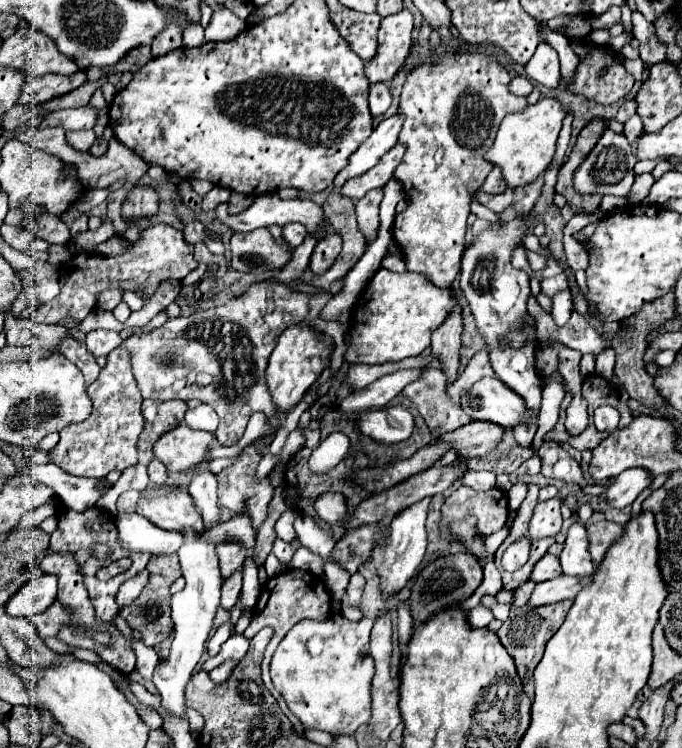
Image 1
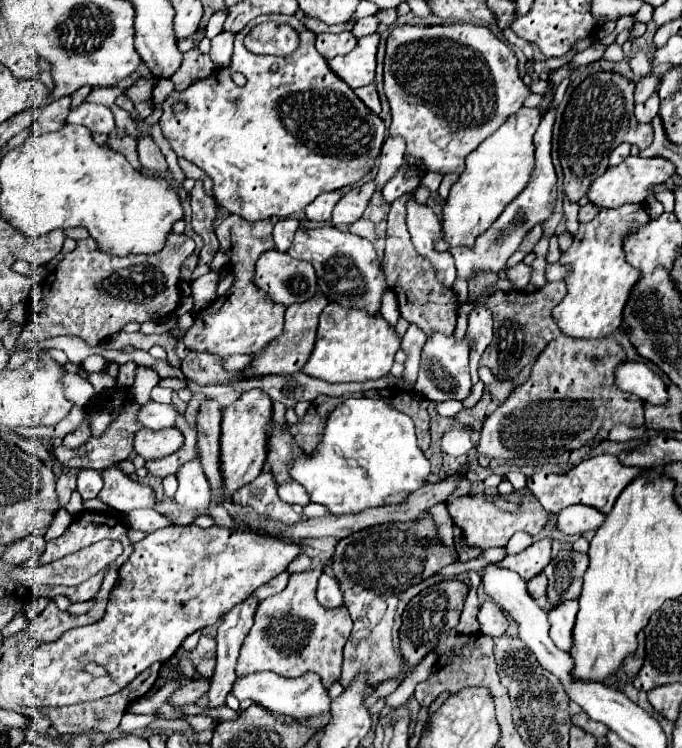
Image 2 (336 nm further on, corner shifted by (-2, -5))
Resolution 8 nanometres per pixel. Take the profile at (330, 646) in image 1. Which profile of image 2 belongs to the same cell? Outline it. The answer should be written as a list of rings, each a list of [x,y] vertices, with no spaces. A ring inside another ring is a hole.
[[[256,672],[242,678],[236,678],[232,686],[232,694],[242,702],[246,698],[256,700],[264,708],[280,714],[288,714],[292,718],[308,718],[330,710],[330,696],[328,690],[320,684],[320,678],[312,672],[300,676],[300,678],[280,678],[272,672]]]

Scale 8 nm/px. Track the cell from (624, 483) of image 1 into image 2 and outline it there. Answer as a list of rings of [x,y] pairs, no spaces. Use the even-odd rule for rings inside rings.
[[[584,504],[568,506],[558,512],[556,528],[566,536],[584,534],[588,530],[596,530],[604,522],[604,518],[606,516],[602,512],[596,512],[596,508],[588,508]]]

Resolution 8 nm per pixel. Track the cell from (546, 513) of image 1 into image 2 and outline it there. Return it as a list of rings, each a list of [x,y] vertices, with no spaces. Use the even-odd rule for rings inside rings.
[[[552,540],[534,542],[532,546],[528,546],[520,554],[506,556],[502,562],[498,562],[498,566],[514,570],[524,580],[530,580],[536,574],[540,574],[546,568],[546,564],[552,560],[552,556],[550,556],[550,544],[552,544]]]

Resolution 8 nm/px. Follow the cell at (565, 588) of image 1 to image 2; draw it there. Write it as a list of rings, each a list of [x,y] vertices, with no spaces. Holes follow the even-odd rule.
[[[486,600],[478,612],[478,624],[480,624],[480,634],[502,636],[508,628],[508,618],[494,600]]]

